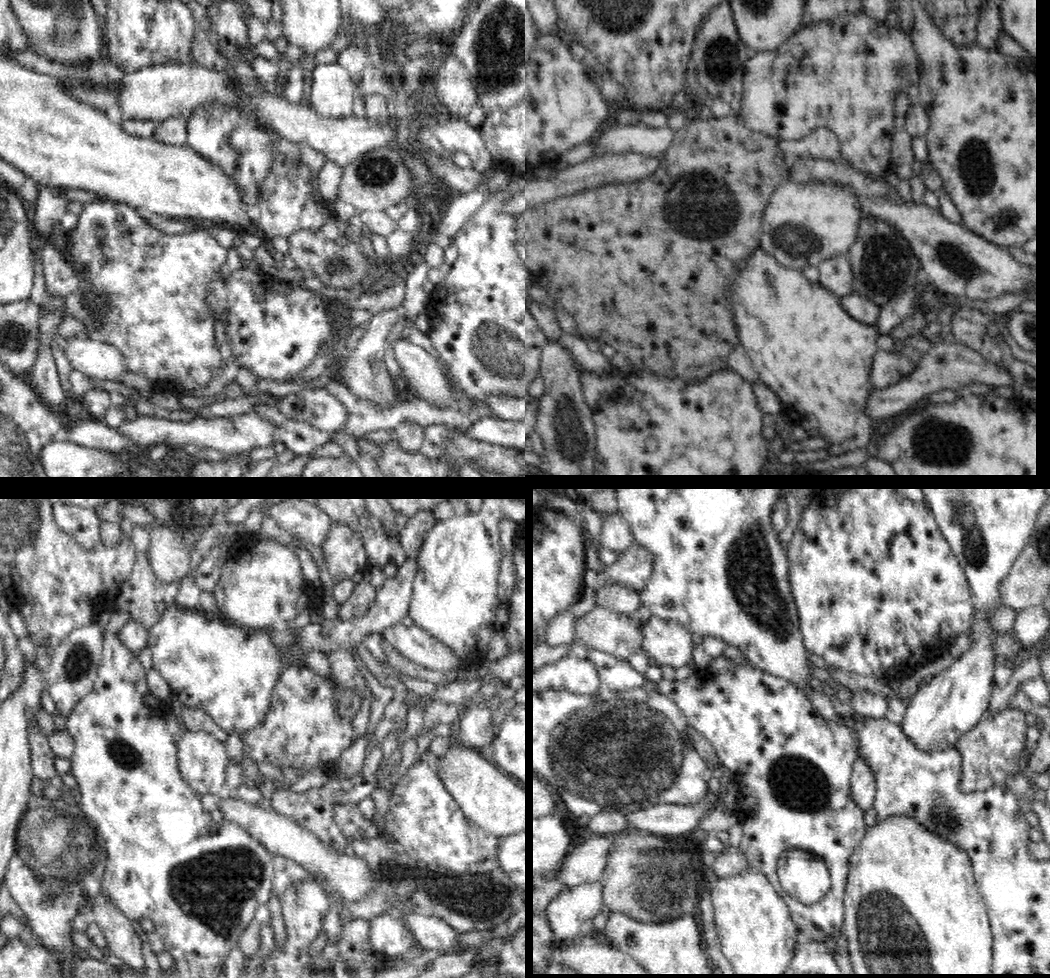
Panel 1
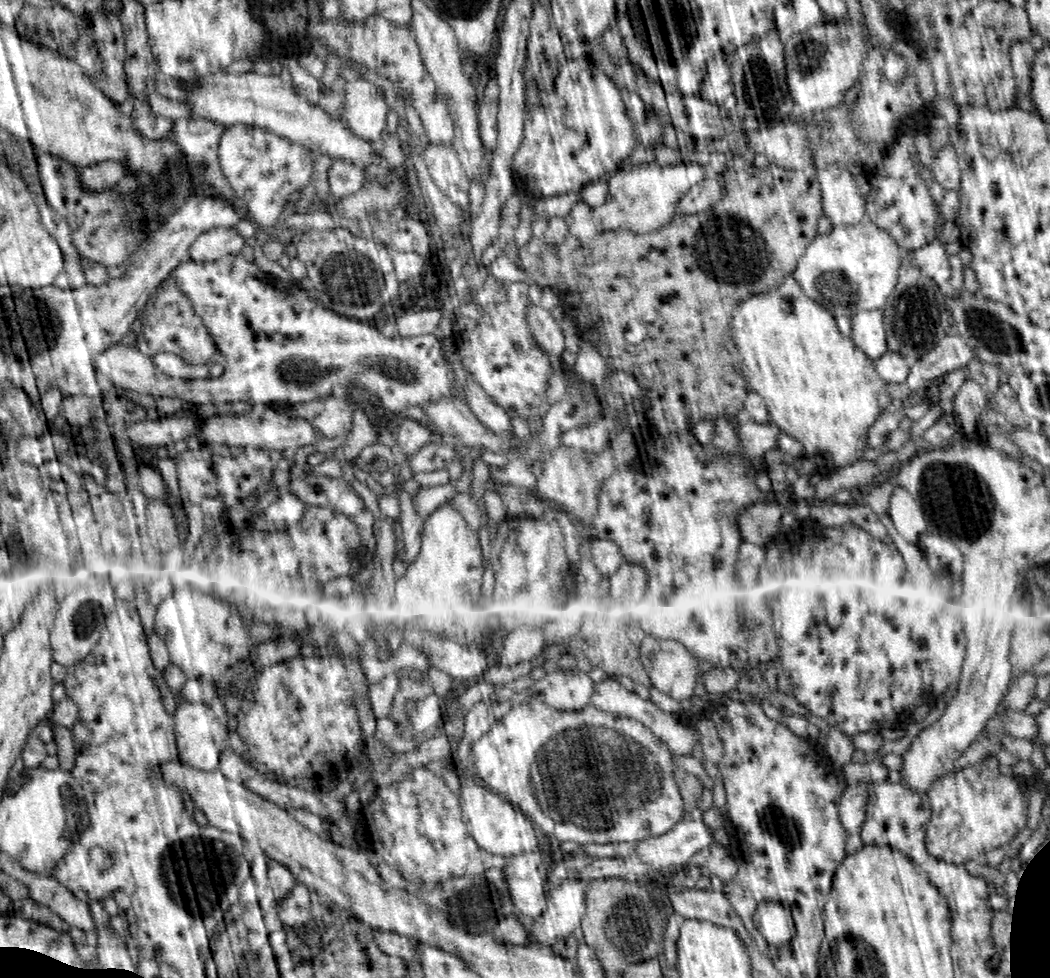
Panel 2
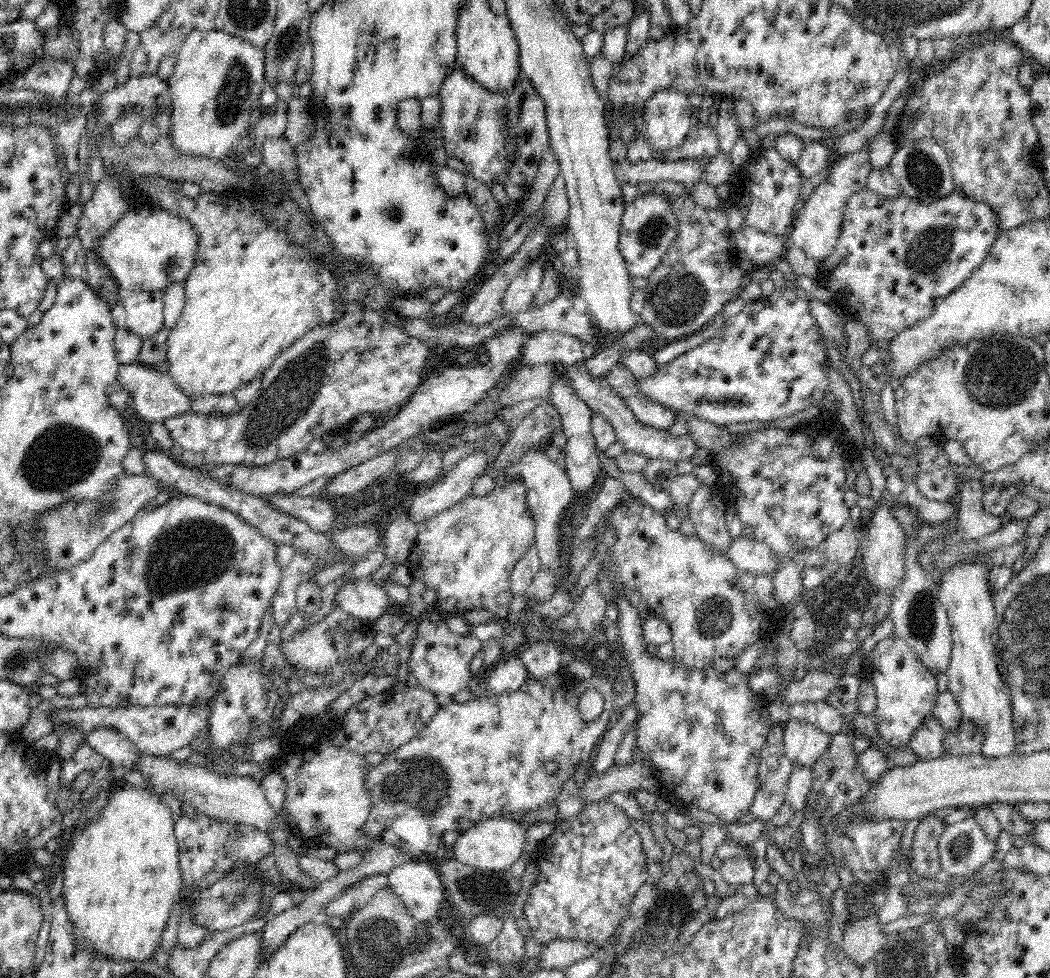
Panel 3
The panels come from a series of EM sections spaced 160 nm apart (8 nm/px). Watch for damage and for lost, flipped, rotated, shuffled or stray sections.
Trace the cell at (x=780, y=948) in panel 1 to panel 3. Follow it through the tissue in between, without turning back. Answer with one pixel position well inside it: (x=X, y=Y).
(x=308, y=969)

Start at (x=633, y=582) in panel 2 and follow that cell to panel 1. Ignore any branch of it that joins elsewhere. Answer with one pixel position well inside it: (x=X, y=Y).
(x=634, y=566)

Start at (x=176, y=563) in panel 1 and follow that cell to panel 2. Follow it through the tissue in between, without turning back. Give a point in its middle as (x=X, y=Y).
(x=161, y=527)

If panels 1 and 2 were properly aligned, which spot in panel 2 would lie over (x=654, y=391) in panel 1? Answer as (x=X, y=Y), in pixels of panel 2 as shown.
(x=670, y=442)

